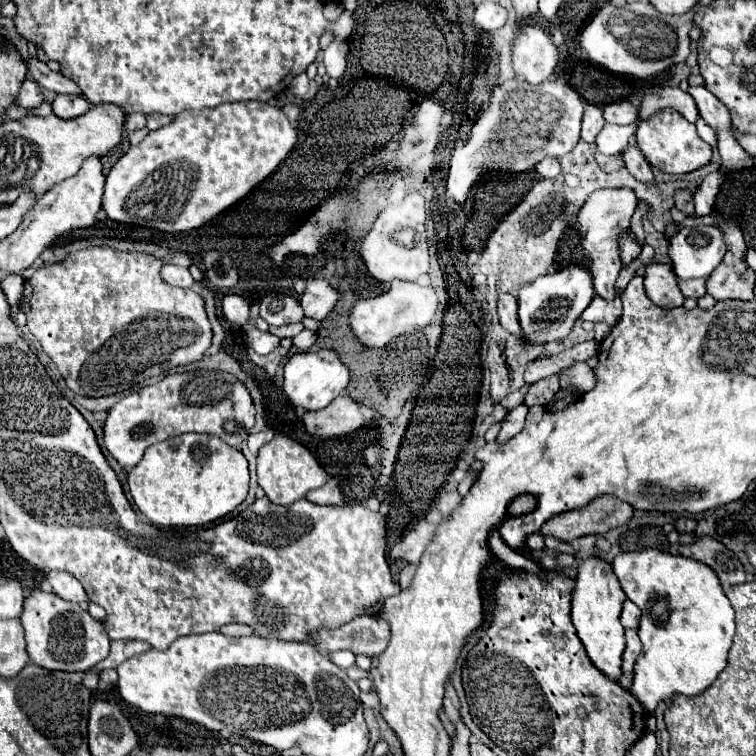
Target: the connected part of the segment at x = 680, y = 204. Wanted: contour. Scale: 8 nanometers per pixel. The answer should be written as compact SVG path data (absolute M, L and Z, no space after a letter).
M678 189L674 195L674 205L686 215L694 213L694 193L690 189Z

